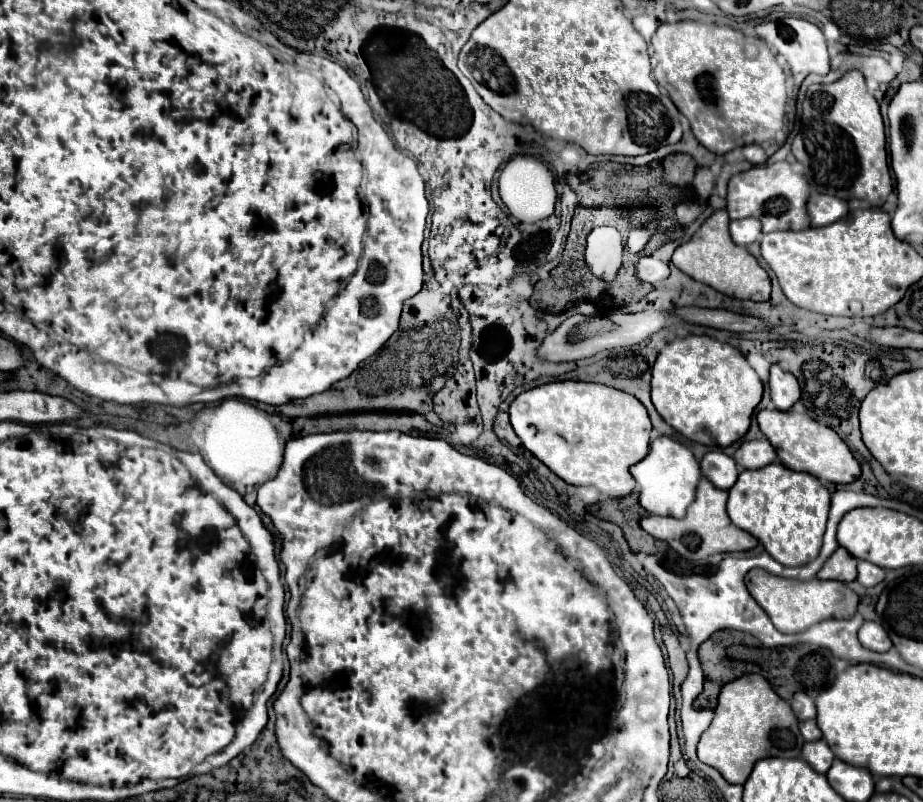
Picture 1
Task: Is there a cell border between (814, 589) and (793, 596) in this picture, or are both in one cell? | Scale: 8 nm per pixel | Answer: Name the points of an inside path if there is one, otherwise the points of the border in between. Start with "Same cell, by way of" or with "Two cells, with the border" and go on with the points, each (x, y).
Same cell, by way of (807, 595)

